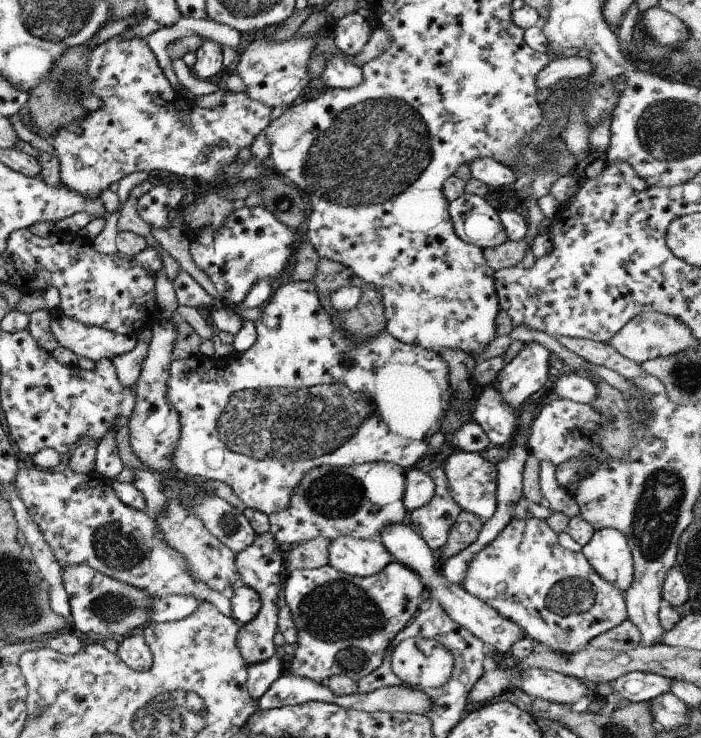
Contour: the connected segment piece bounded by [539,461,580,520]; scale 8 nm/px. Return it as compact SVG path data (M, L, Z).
M541 461L539 468L539 485L547 505L554 513L565 514L569 520L580 515L576 501L556 480L556 469L550 461Z

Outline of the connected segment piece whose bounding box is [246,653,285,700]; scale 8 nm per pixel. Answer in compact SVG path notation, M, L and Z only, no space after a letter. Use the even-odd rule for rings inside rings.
M279 654L263 663L254 663L247 668L247 691L249 697L258 700L272 686L272 683L282 676L282 657Z

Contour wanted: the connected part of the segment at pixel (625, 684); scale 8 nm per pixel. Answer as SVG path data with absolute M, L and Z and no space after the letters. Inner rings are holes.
M632 671L611 682L611 687L622 702L639 703L670 693L672 683L673 679L670 677Z

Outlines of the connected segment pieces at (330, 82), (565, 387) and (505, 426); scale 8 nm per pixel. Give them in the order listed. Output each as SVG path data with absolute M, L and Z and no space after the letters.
M333 56L325 65L320 78L324 86L334 89L351 89L364 80L363 69L348 61L344 56Z
M569 374L550 382L549 389L558 394L561 399L568 399L577 403L591 404L598 396L596 382L591 378Z
M492 384L479 390L472 420L476 421L488 436L491 446L511 443L517 431L518 410L503 404Z

